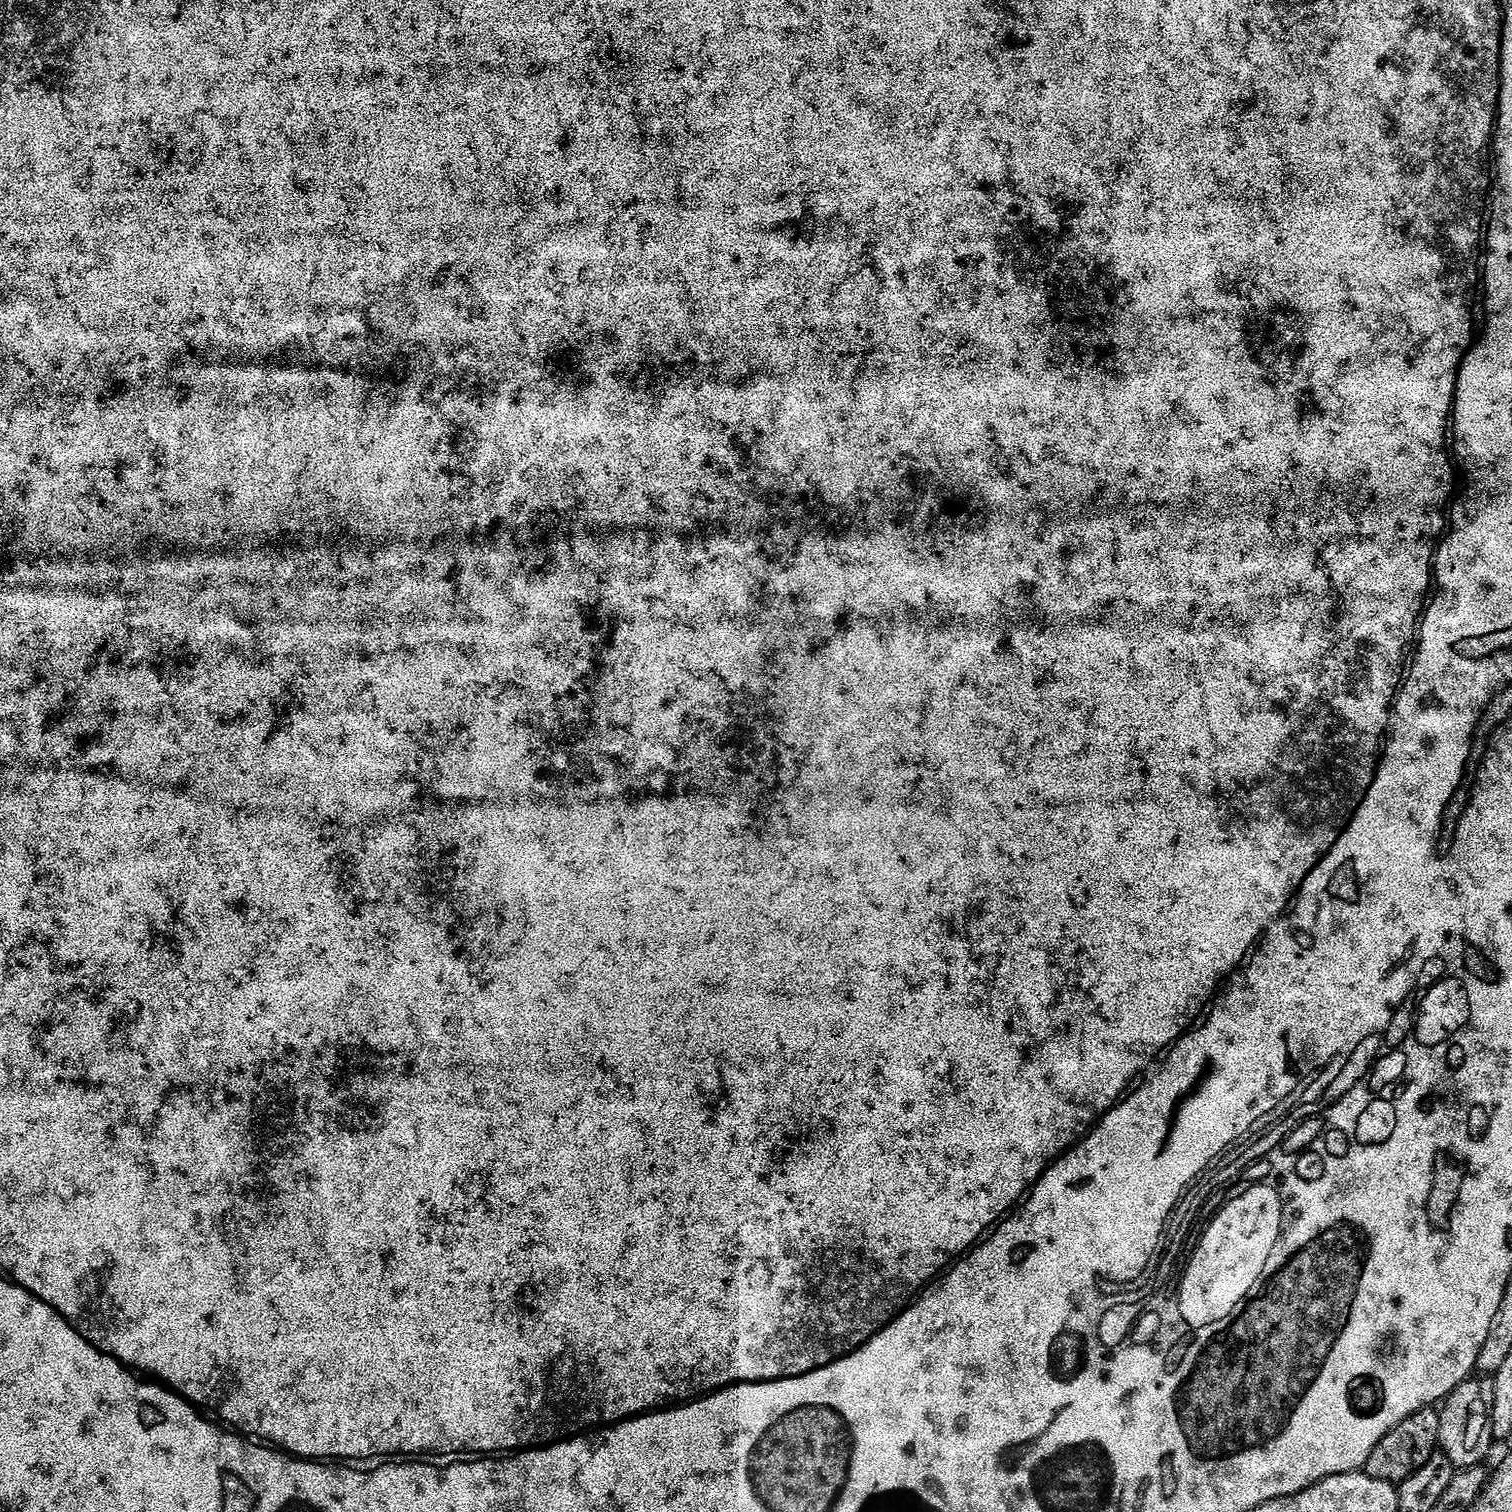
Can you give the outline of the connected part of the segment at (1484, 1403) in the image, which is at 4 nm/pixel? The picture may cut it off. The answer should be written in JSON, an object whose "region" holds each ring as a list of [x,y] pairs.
{"region":[[[1469,1378],[1456,1387],[1448,1399],[1443,1401],[1440,1414],[1439,1451],[1448,1457],[1457,1469],[1475,1468],[1485,1463],[1488,1451],[1494,1445],[1492,1435],[1492,1399],[1494,1383],[1488,1378]]]}

